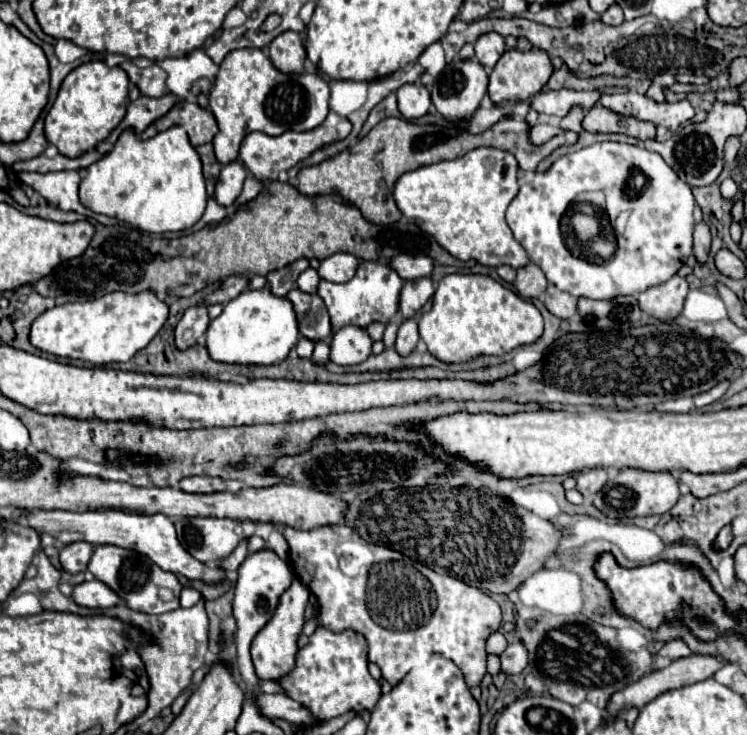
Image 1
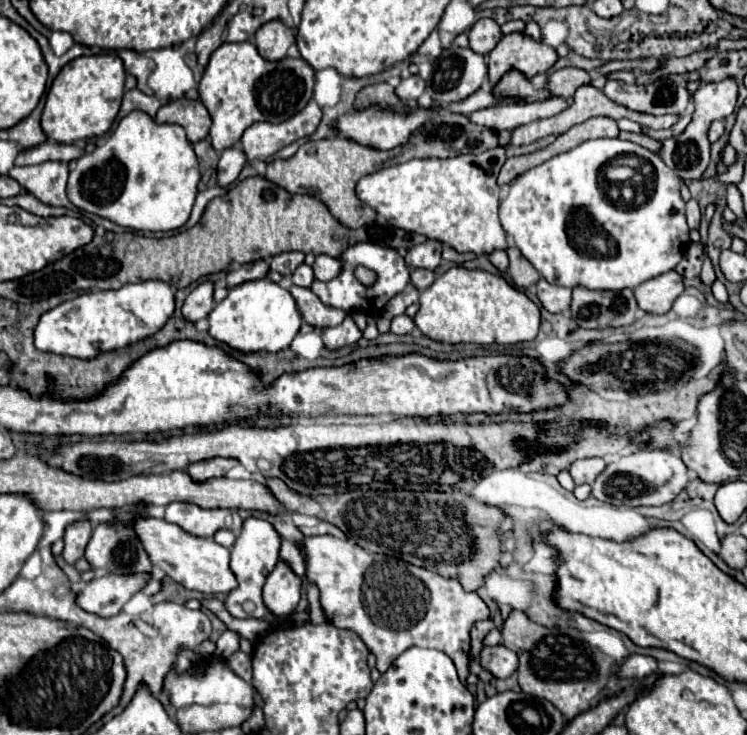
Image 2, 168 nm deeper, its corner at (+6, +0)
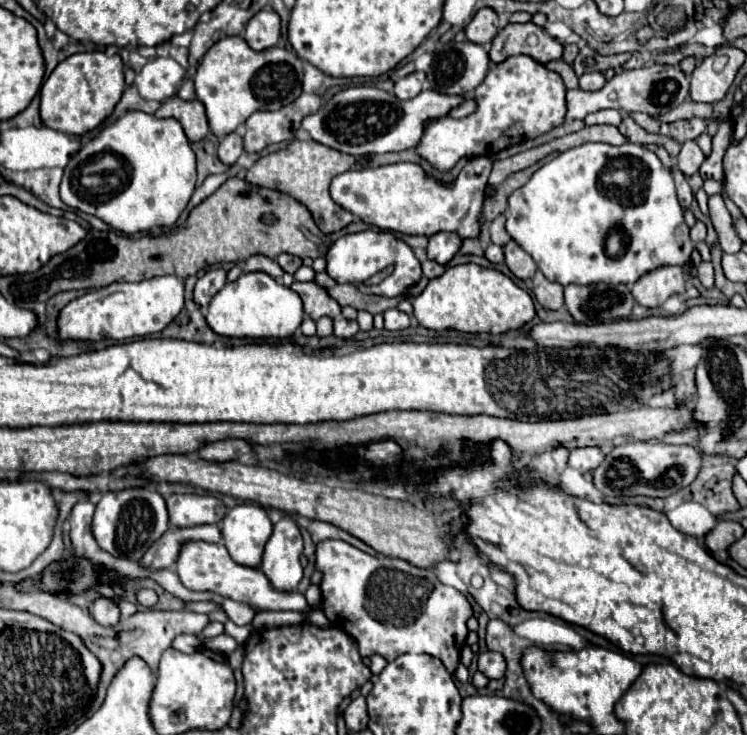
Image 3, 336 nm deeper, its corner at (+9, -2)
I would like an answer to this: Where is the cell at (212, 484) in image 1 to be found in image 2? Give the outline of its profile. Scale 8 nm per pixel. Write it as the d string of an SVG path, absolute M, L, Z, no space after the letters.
M208 459L208 461L200 461L200 463L192 463L186 473L190 473L190 477L194 477L194 481L208 481L208 479L218 479L218 477L226 477L226 473L238 465L236 459Z

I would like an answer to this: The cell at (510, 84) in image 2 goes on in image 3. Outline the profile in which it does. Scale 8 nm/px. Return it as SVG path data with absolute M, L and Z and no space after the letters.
M513 55L501 63L491 63L485 81L475 89L477 109L463 119L453 119L451 115L429 119L415 151L441 173L449 173L461 157L493 157L515 143L563 125L567 113L565 93L561 75L531 55Z

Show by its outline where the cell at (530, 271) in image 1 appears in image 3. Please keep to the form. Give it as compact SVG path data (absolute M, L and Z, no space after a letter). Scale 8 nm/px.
M509 241L503 249L505 249L505 263L517 279L529 279L535 275L537 271L535 261L515 241Z

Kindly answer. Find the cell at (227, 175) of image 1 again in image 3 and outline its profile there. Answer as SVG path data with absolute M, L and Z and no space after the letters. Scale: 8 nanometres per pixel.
M237 131L225 135L219 141L219 159L223 163L227 163L227 165L237 163L237 159L239 159L241 153L243 153L243 137Z

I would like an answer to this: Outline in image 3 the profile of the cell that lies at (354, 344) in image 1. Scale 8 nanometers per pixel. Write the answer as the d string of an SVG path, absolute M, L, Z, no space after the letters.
M337 317L337 319L335 319L335 335L337 335L337 337L349 339L349 337L353 337L357 331L359 331L357 321L349 321L349 319L345 319L345 317Z

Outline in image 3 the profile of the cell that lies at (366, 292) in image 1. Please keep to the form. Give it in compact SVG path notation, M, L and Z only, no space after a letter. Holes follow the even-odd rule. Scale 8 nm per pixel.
M369 229L369 231L355 233L355 235L343 235L329 247L325 257L327 257L327 275L333 277L333 281L351 283L357 289L361 289L363 293L377 293L377 295L385 295L385 297L395 297L395 295L405 293L409 287L417 285L423 277L421 263L415 257L413 249L389 231L371 231ZM393 263L395 263L395 271L389 277L385 277L379 285L365 285L365 281L371 275L379 273L381 269L385 269L387 265L393 265Z

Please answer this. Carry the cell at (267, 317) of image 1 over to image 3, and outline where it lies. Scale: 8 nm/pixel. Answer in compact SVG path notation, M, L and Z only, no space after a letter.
M255 271L243 273L237 281L225 283L225 287L211 299L205 319L215 333L225 337L285 339L291 337L301 325L303 303L295 291L277 283L271 275Z

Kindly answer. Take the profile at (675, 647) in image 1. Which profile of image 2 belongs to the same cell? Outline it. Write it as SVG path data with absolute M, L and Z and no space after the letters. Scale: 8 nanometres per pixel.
M630 655L620 663L620 675L630 679L642 679L658 669L658 661L648 655Z

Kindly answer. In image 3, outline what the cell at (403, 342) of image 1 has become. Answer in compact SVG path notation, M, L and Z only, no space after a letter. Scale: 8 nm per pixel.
M387 309L383 313L383 319L385 319L385 329L389 329L389 331L397 331L397 329L409 327L409 315L399 311L399 309Z

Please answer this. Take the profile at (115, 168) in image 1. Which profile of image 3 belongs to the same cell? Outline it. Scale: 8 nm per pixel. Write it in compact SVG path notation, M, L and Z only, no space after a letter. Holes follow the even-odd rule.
M129 111L101 129L71 157L61 181L61 201L131 235L149 231L151 227L173 225L193 195L195 179L195 153L189 147L181 123L177 119L159 119L143 111ZM105 153L115 157L115 171L123 171L123 183L107 195L95 195L81 185L79 177L97 173L97 169L103 167L99 161L103 161Z

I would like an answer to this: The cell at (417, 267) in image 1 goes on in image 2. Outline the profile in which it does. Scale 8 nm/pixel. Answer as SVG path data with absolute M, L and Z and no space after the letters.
M426 241L426 243L422 243L422 245L418 245L418 247L412 247L408 253L406 253L406 265L408 267L412 267L412 269L416 269L416 267L420 267L420 269L436 269L438 265L440 265L440 261L442 261L442 257L440 257L440 253L442 253L442 243L438 243L438 241Z

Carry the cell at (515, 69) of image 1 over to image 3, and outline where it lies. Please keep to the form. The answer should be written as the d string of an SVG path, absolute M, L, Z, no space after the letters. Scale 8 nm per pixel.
M507 23L491 41L489 57L493 63L501 63L513 55L531 55L539 63L549 63L553 59L561 59L563 45L545 33L543 27L529 23Z

